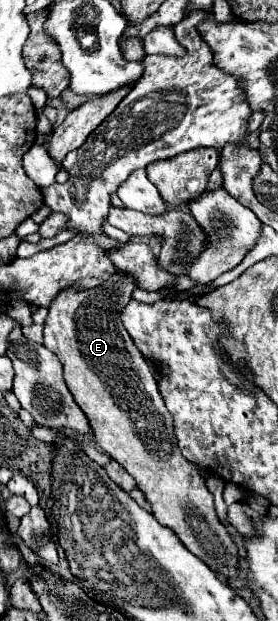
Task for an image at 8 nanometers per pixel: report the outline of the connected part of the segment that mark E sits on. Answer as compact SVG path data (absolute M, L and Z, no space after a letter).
M117 273L109 279L109 283L101 285L99 289L89 291L63 291L49 307L49 315L45 319L45 339L43 345L53 351L59 361L63 363L63 375L69 391L73 393L77 405L87 415L95 441L101 445L101 449L115 459L135 481L139 491L143 491L147 503L151 505L153 517L175 531L179 541L197 555L205 565L209 565L221 579L231 577L237 573L237 547L231 541L231 535L217 519L215 507L213 507L213 495L205 487L205 481L199 473L199 467L191 461L187 461L179 447L177 437L173 431L173 417L169 415L165 401L161 399L157 381L153 377L151 367L145 363L143 353L133 343L131 335L123 327L119 319L119 309L125 307L131 301L131 293L137 289L135 281L123 273Z

